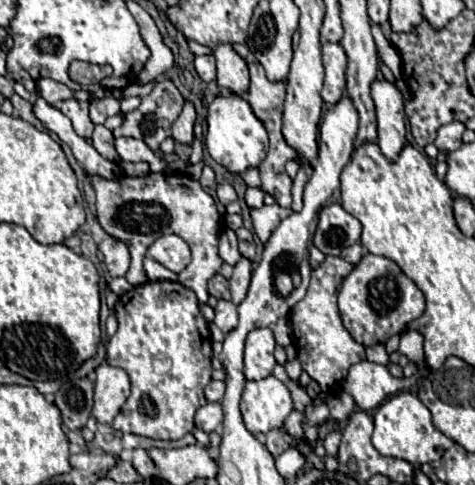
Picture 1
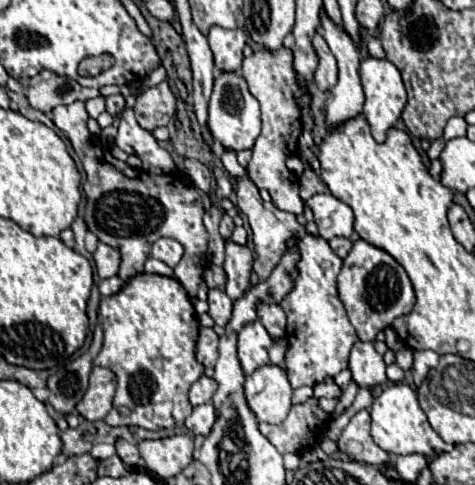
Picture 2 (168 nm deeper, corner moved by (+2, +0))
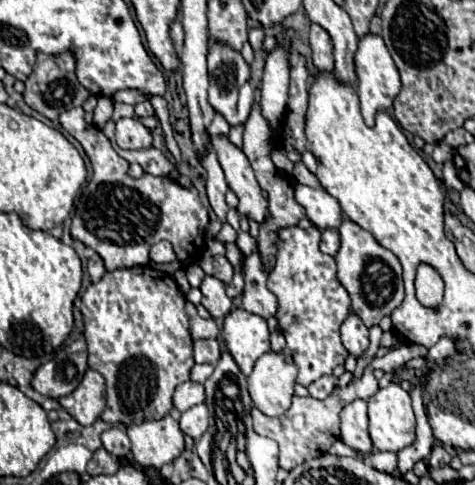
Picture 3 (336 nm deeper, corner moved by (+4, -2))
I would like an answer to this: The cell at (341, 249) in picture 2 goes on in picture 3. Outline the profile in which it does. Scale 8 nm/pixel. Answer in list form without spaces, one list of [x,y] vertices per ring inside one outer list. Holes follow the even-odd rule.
[[[328,229],[322,231],[322,243],[320,243],[320,251],[328,253],[328,255],[336,255],[340,249],[340,233],[336,229]]]

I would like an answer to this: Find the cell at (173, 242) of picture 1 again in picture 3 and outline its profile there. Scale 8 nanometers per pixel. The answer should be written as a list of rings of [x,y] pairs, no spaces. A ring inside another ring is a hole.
[[[168,241],[156,243],[150,249],[150,261],[154,261],[154,263],[172,263],[172,261],[176,261],[176,255],[174,255],[172,245]]]

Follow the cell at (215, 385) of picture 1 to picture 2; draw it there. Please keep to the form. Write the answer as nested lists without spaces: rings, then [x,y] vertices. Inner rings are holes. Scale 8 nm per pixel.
[[[200,377],[192,387],[190,387],[190,403],[192,405],[202,405],[212,399],[216,391],[216,383],[210,377]]]

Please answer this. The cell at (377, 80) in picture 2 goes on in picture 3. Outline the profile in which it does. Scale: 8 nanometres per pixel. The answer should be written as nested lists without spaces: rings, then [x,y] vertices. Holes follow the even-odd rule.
[[[368,33],[366,37],[362,37],[358,41],[358,51],[356,51],[356,75],[358,75],[358,97],[360,97],[360,109],[362,109],[362,117],[364,123],[368,127],[372,127],[376,123],[376,113],[378,111],[390,111],[394,105],[394,99],[398,97],[400,89],[402,89],[402,81],[400,81],[400,73],[390,57],[390,51],[386,49],[382,37]]]

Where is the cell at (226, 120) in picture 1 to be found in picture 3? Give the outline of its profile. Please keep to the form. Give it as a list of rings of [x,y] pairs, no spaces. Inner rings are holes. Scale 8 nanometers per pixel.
[[[212,41],[210,53],[208,53],[208,77],[210,77],[210,89],[208,89],[208,103],[216,113],[220,113],[230,127],[244,125],[248,121],[252,101],[254,101],[254,89],[250,83],[250,67],[242,59],[238,51],[232,51],[230,47],[224,47],[222,43]]]

